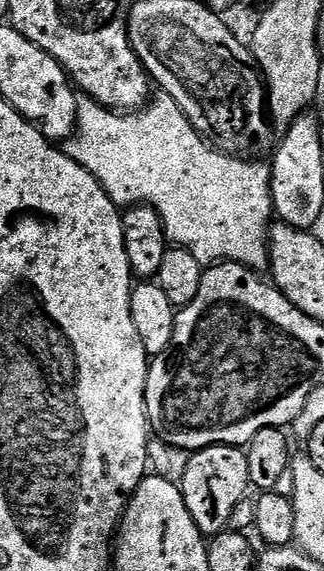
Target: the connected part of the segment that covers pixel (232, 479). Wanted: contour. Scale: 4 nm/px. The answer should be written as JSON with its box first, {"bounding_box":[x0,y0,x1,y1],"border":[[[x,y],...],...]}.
{"bounding_box":[180,445,251,539],"border":[[[213,445],[197,450],[187,460],[180,488],[188,511],[201,533],[213,539],[219,533],[227,532],[236,505],[247,496],[246,489],[251,488],[246,449],[237,445]]]}

